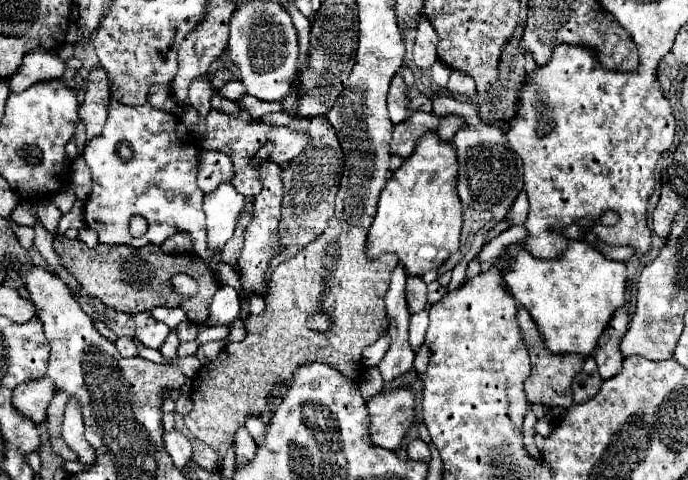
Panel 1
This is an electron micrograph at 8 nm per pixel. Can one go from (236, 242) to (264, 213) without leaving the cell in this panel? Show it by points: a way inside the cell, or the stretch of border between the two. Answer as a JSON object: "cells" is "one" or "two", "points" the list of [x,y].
{"cells":"two","points":[[238,272],[238,260],[244,247],[245,231],[247,230],[249,223],[251,222],[252,212],[254,211],[253,199]]}

